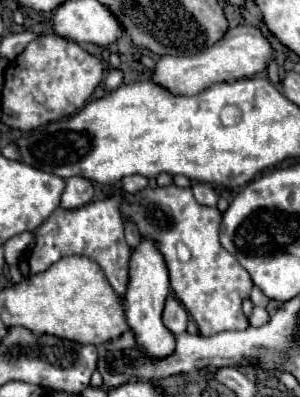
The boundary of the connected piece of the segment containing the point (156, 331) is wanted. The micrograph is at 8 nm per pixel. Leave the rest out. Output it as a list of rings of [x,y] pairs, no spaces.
[[[142,240],[136,250],[132,250],[130,258],[130,284],[126,294],[126,322],[130,330],[134,332],[138,348],[150,358],[150,360],[162,360],[168,358],[176,348],[174,334],[162,324],[162,308],[170,294],[170,278],[164,264],[162,254],[150,240]]]

